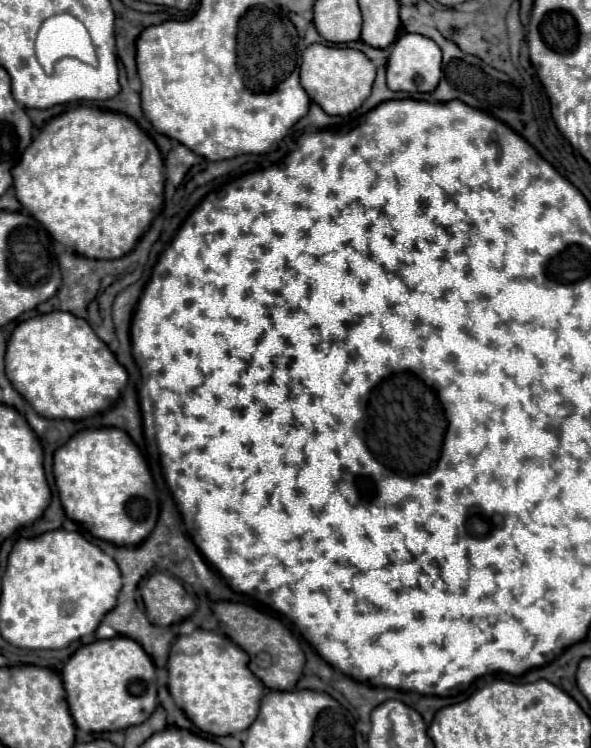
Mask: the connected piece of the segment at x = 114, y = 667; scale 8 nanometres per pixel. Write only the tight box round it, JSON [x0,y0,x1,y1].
[62,636,158,732]

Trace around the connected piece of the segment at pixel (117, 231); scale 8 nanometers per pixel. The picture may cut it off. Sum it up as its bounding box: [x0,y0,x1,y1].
[12,105,164,260]

